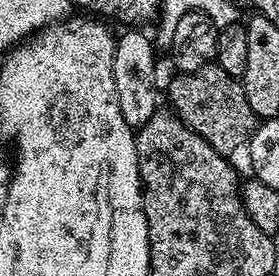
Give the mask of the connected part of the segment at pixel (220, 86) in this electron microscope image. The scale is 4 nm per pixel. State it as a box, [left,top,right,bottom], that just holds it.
[168,65,259,152]

